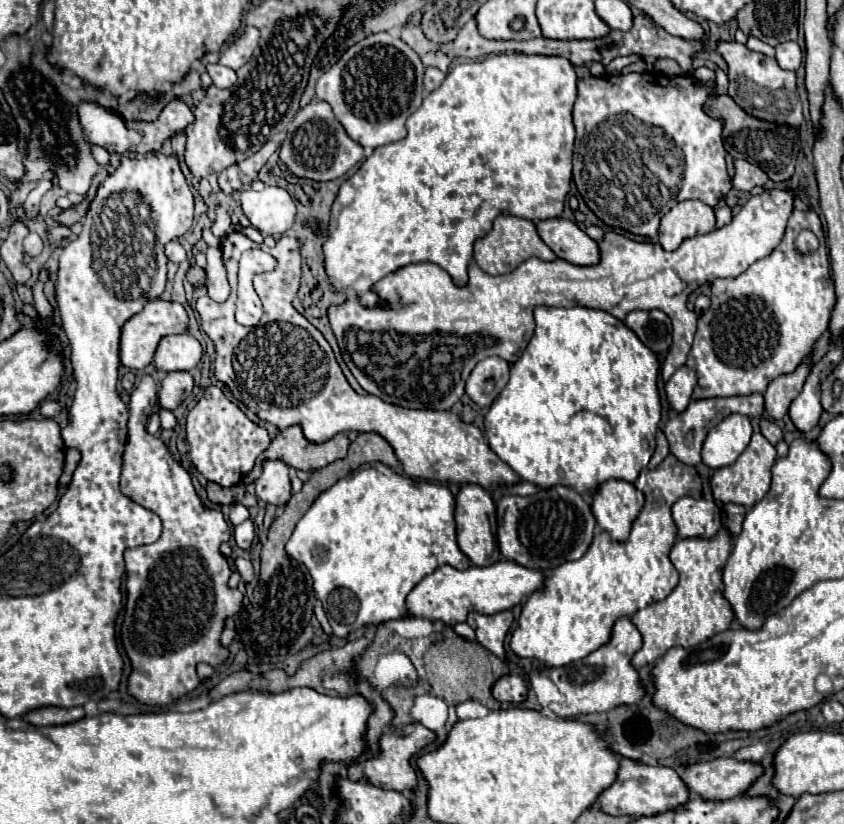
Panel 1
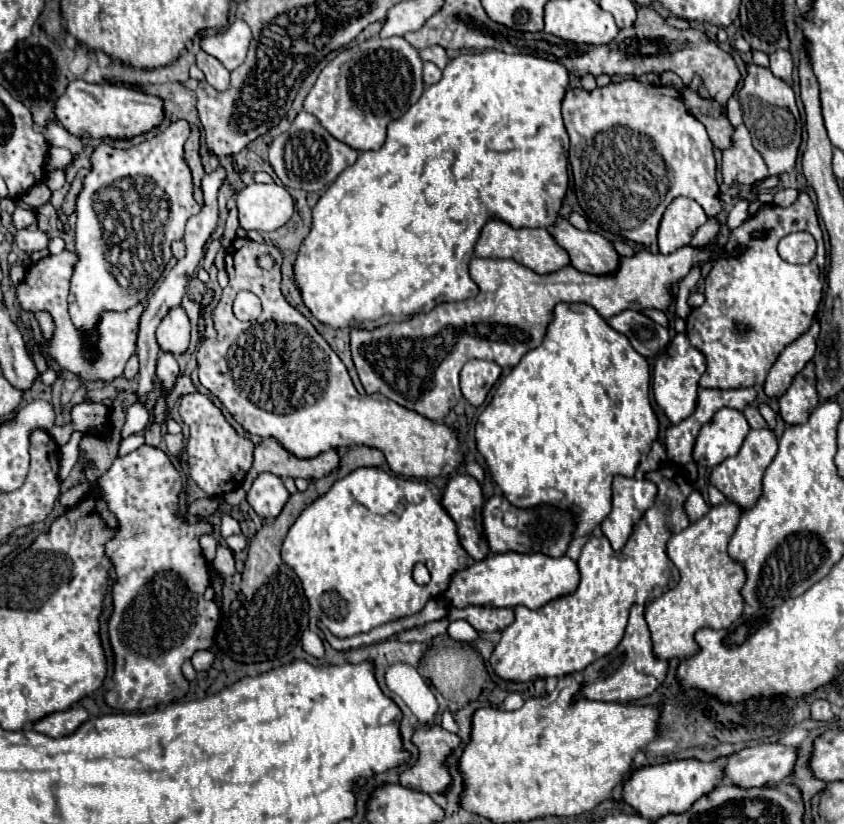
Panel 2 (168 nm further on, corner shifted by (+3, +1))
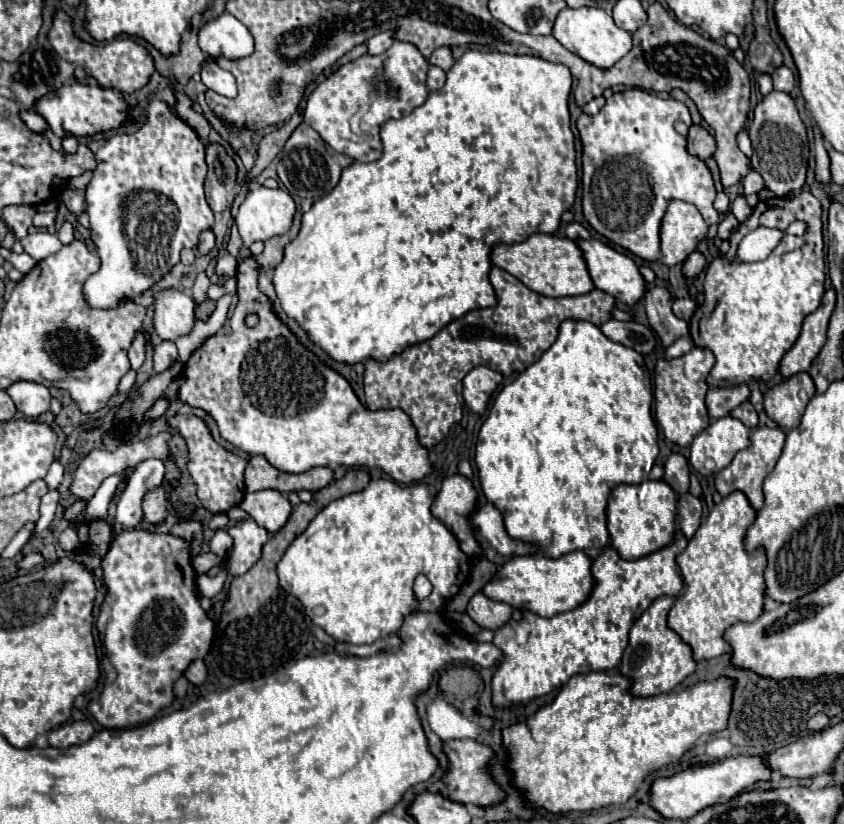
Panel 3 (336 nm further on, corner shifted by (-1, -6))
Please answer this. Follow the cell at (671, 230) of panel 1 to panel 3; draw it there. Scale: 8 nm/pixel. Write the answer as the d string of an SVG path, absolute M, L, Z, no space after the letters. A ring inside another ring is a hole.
M671 201L661 219L661 261L667 267L683 263L707 237L709 225L695 205Z

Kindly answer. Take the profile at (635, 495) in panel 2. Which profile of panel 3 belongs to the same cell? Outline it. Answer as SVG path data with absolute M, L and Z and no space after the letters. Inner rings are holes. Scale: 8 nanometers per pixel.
M645 480L638 485L619 485L613 489L607 505L607 529L611 545L623 559L639 559L651 555L667 543L675 541L677 527L677 495L663 480Z

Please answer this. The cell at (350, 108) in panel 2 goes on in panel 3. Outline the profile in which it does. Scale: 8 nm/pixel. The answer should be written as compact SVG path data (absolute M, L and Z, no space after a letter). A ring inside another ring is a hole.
M393 41L387 53L377 57L363 55L357 61L339 67L333 79L325 79L309 95L303 121L313 127L321 135L321 139L337 153L343 153L355 161L377 161L383 151L379 127L387 119L401 119L409 115L415 107L425 103L429 95L425 87L427 69L429 63L415 45ZM379 85L383 85L383 89ZM361 105L367 105L367 113L361 115L359 131L355 133L351 129L351 117L361 109Z

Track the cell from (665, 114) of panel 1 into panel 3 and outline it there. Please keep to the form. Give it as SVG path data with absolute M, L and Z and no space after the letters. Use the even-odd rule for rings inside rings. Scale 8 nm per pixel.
M627 89L623 93L615 93L611 99L605 101L605 107L597 113L597 115L581 115L577 119L577 129L579 129L579 135L581 135L581 143L583 143L583 215L585 219L589 221L589 225L603 237L607 237L609 241L621 245L623 249L631 251L633 255L645 259L645 261L657 261L659 259L659 227L661 227L661 217L669 205L669 201L673 199L681 199L681 201L691 201L699 213L703 215L703 219L709 223L709 225L717 225L719 223L719 213L715 211L713 207L713 199L715 199L715 185L713 185L713 177L711 177L711 171L707 169L707 165L697 159L697 157L691 157L687 153L687 129L691 127L691 115L689 115L689 109L681 103L681 101L675 101L675 99L661 99L657 95L651 95L643 89Z

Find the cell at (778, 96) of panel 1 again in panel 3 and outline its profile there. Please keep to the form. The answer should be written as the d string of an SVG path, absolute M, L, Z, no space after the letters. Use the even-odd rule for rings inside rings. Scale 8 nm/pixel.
M771 91L757 103L753 111L753 121L749 123L749 139L753 145L751 163L755 171L765 179L765 187L777 197L791 195L805 185L807 161L809 161L809 141L805 125L797 113L795 101L781 91Z

